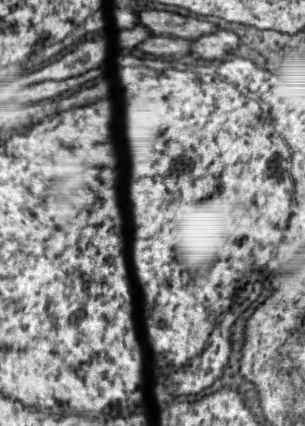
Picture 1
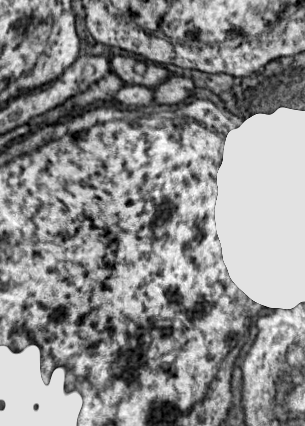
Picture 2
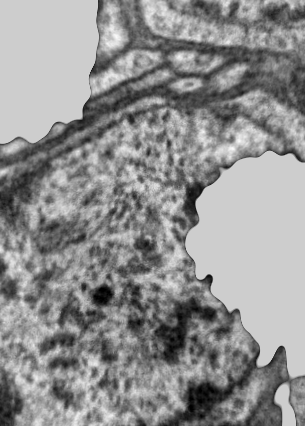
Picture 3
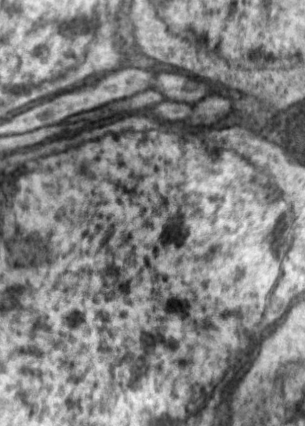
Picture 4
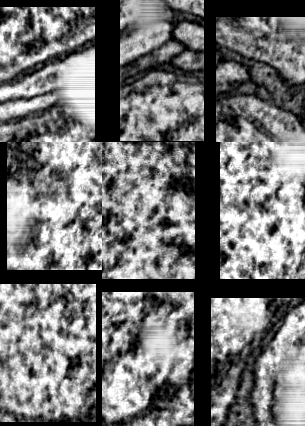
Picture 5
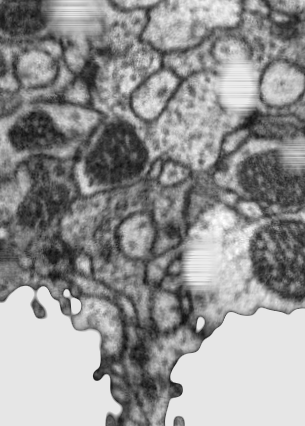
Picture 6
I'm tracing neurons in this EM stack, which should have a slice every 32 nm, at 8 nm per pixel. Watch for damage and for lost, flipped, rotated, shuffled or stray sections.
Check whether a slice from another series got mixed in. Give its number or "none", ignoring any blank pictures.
6

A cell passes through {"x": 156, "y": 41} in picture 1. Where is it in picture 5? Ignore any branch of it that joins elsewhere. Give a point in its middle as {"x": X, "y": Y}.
{"x": 188, "y": 60}

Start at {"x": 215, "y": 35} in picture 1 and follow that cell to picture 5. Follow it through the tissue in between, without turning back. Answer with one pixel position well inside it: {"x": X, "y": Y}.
{"x": 228, "y": 76}

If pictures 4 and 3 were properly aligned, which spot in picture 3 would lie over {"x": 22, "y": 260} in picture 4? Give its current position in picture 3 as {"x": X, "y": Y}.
{"x": 48, "y": 245}

